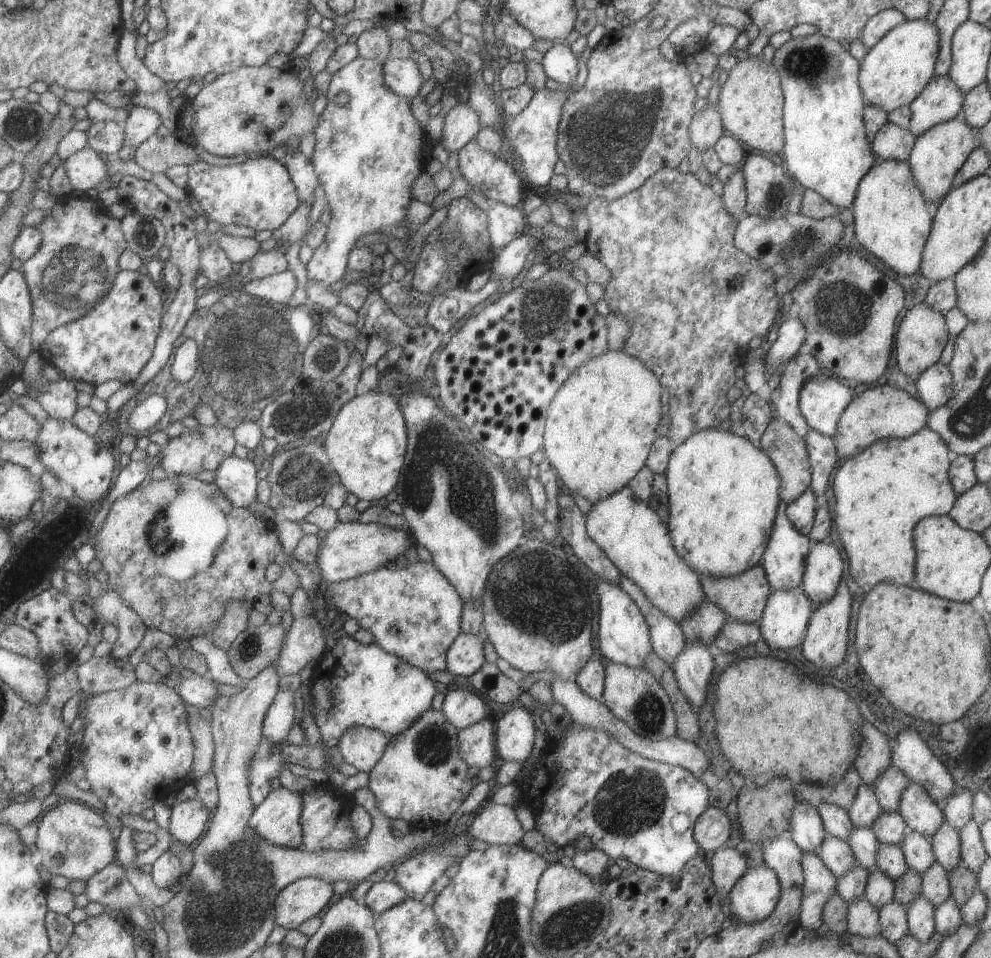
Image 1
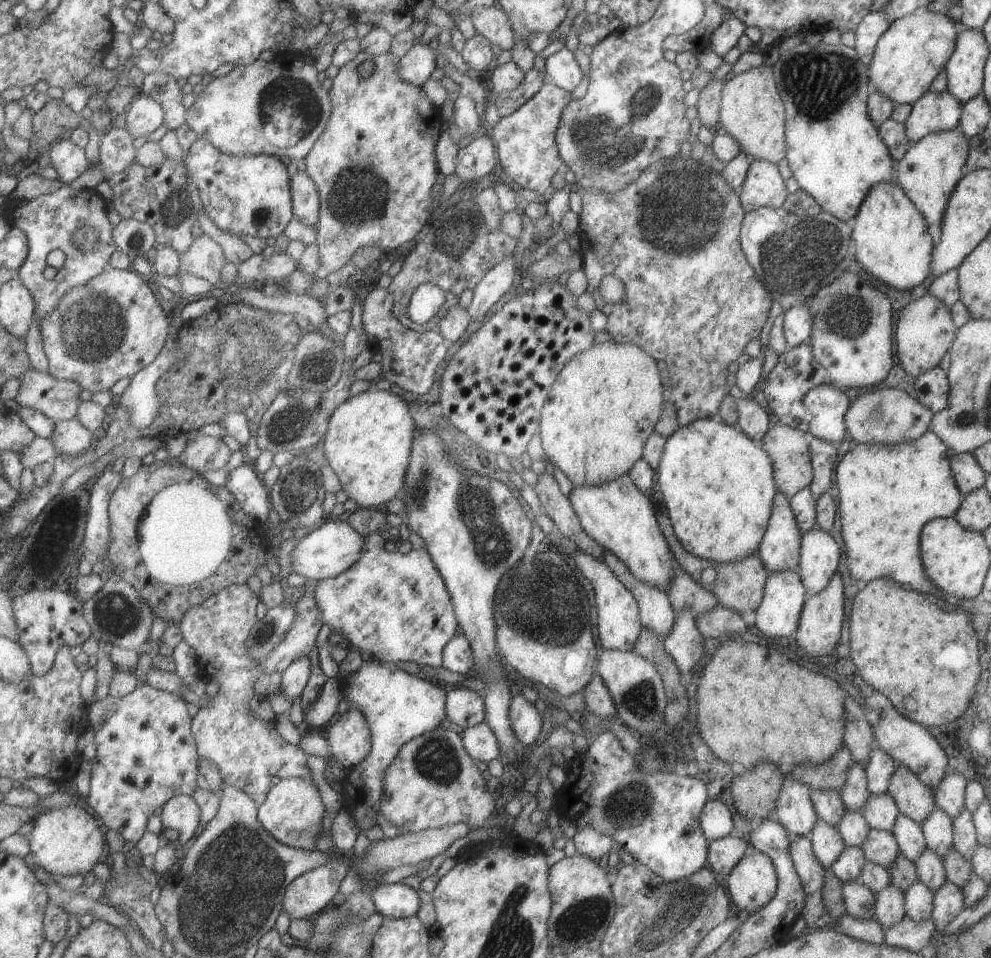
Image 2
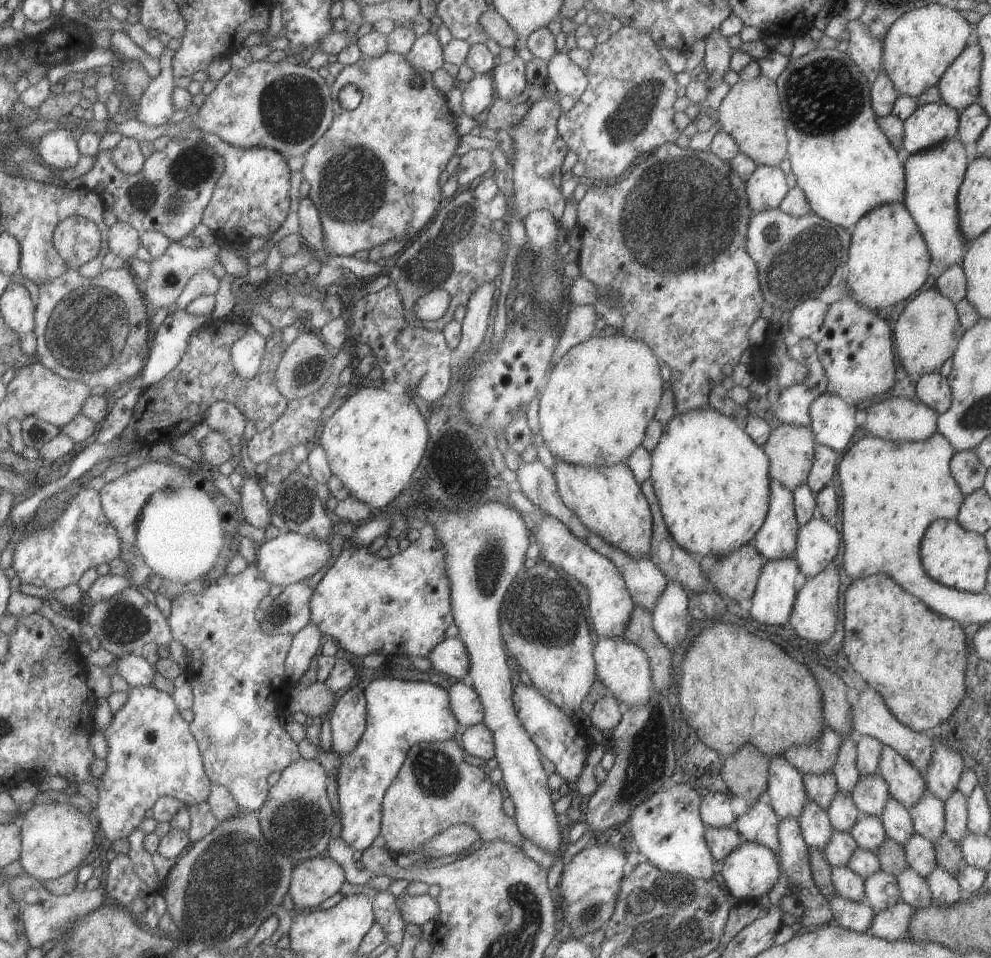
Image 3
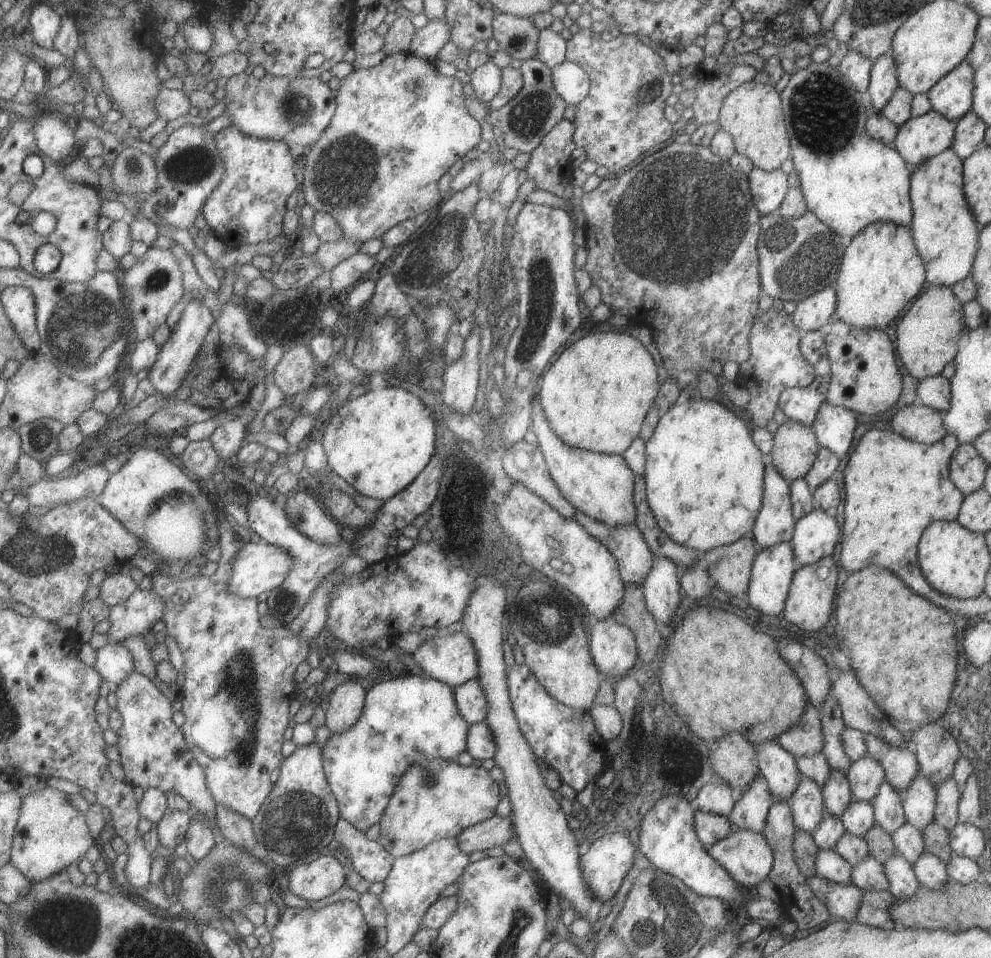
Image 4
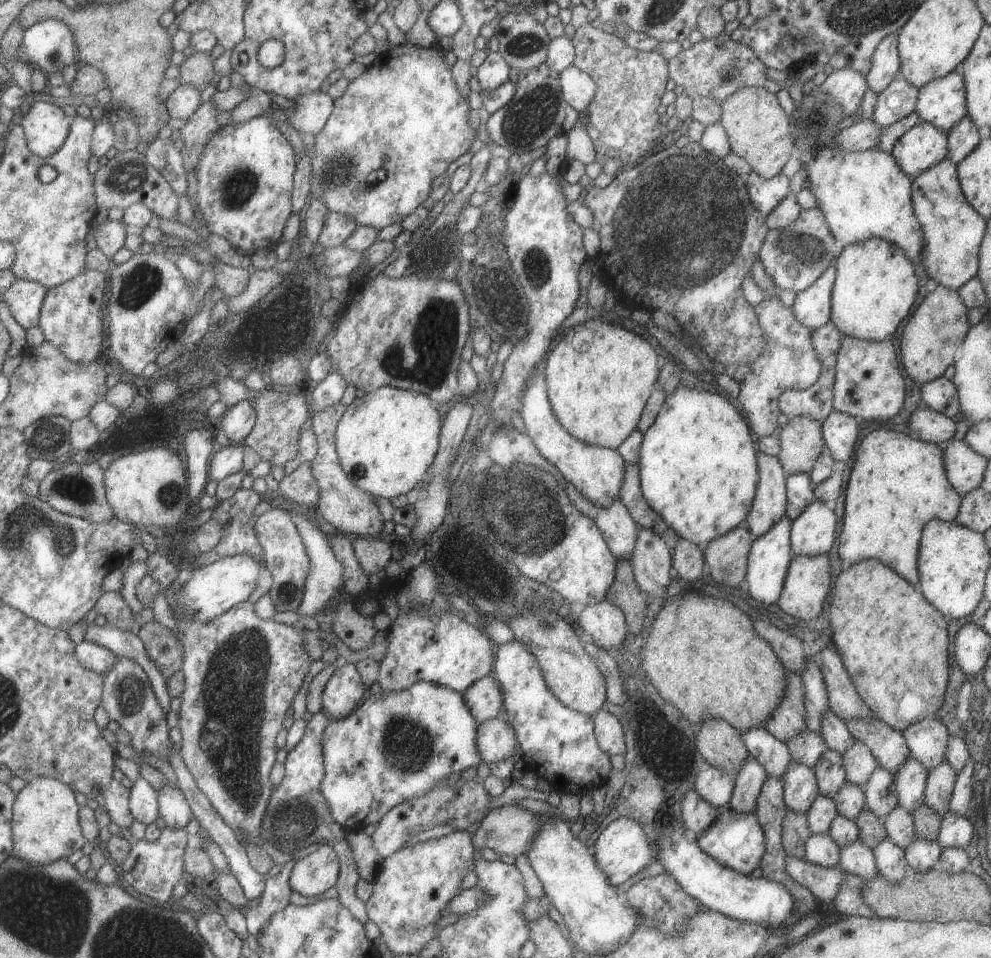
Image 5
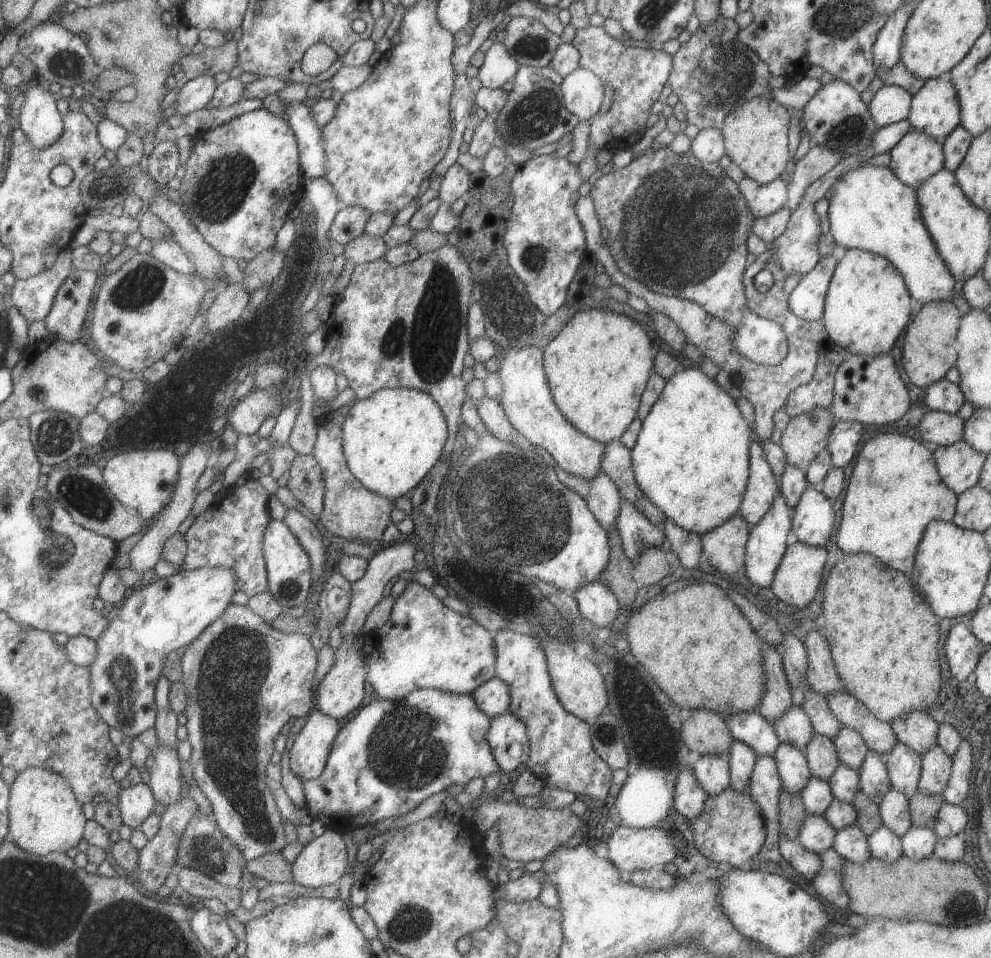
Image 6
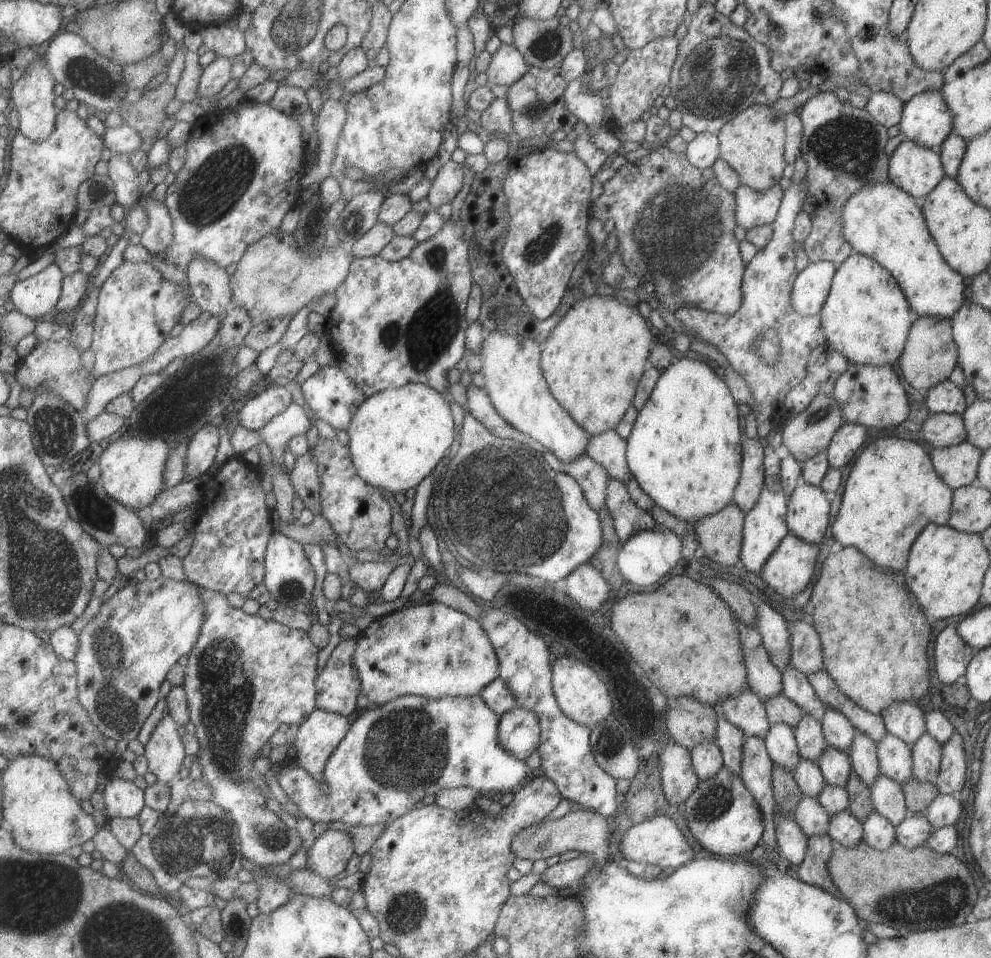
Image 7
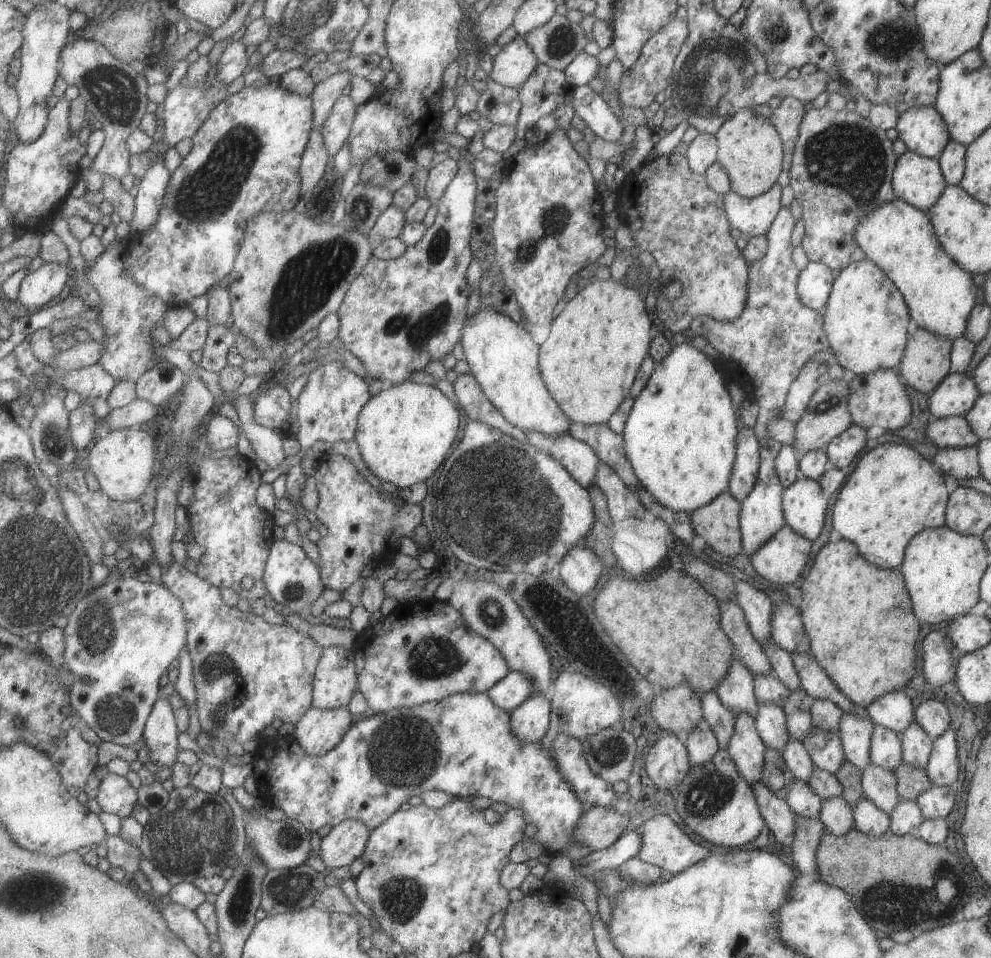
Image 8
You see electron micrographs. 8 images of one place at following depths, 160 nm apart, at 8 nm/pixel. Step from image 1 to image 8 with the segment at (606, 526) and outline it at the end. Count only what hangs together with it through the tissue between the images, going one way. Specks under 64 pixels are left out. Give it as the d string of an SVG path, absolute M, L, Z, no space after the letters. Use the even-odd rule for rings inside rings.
M483 309L464 322L460 343L470 374L479 383L487 400L522 431L535 431L549 437L569 434L570 420L545 388L538 367L538 345L531 339L528 327L518 325L501 313Z

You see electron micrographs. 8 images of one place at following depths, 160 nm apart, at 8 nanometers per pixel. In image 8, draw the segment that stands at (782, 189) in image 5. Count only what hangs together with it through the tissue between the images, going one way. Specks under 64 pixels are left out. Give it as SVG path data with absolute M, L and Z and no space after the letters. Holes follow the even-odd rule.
M775 182L767 192L751 198L739 196L739 194L733 191L722 195L723 208L732 228L739 230L746 238L764 235L780 209L779 197L781 188L782 187Z

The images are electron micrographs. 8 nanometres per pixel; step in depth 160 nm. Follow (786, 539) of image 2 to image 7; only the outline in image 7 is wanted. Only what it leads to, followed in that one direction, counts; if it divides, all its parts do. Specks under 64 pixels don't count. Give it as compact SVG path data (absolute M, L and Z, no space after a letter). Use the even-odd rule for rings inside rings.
M743 436L741 440L740 474L737 486L733 490L732 503L743 512L743 515L755 506L763 486L764 448L764 442L759 439Z

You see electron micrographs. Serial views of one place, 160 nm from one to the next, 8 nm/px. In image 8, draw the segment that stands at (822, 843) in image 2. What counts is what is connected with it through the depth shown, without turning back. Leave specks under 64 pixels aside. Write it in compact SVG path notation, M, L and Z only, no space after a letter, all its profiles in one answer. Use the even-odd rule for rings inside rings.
M758 703L754 725L765 746L781 753L790 739L782 707L773 703Z

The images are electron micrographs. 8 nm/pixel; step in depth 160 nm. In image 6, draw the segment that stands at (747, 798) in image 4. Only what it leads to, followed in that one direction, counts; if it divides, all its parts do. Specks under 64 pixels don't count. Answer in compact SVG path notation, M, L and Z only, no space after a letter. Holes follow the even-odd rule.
M731 738L726 756L731 788L734 792L748 793L749 776L751 776L757 755L747 744Z

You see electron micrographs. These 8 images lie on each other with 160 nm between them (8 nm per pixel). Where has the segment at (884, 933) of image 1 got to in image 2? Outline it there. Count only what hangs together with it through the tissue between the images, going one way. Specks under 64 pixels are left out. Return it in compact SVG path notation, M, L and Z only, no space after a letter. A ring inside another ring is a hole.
M889 884L874 894L874 915L872 919L882 926L891 928L904 916L904 894L895 886Z

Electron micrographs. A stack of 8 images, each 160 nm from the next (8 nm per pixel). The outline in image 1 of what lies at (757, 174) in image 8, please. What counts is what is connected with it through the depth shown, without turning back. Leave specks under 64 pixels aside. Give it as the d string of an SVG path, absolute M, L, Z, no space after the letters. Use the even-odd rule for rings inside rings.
M748 56L745 60L740 60L728 72L727 80L719 92L718 108L723 130L726 134L733 136L747 150L759 150L763 155L779 155L783 150L783 130L782 130L782 107L783 98L780 88L777 70L771 61L767 62L760 56Z

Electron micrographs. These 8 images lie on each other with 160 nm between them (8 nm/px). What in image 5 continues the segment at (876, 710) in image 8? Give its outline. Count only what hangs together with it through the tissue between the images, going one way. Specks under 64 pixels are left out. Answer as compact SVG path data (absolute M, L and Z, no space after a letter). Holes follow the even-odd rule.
M924 718L908 726L901 734L905 737L910 756L919 761L928 771L933 770L940 762L945 760L944 752L950 734L939 720Z

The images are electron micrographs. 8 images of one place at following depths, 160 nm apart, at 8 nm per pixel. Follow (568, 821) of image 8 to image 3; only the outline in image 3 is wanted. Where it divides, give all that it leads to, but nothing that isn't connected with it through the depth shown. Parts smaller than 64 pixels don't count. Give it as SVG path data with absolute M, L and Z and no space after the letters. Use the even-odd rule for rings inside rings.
M379 678L371 680L364 689L366 699L366 728L357 746L347 752L339 754L339 766L335 774L337 784L337 797L339 800L339 837L346 842L349 847L360 854L366 850L374 838L379 835L380 821L382 816L382 796L391 782L395 779L400 770L406 753L413 744L421 742L445 742L453 739L457 732L459 722L455 721L455 716L451 712L448 700L448 691L441 686L429 684L429 682L404 682L395 678Z

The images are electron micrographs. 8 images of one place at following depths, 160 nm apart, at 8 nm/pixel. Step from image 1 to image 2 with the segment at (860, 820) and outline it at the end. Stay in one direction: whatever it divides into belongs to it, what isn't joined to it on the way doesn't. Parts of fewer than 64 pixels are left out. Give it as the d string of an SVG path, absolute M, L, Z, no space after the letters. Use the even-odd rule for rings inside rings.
M852 762L839 794L845 810L861 814L863 805L870 793L867 790L864 768L859 763Z

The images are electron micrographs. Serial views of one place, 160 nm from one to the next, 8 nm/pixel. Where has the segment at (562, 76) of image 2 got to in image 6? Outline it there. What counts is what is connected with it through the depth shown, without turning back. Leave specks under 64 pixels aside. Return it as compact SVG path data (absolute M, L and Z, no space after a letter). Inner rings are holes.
M583 67L563 77L559 89L563 108L581 121L591 120L603 100L602 81Z

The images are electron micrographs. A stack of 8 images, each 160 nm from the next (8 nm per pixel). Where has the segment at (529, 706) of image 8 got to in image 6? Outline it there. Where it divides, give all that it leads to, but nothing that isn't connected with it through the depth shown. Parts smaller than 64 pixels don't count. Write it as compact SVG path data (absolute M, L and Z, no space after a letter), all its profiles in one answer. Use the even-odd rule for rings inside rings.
M511 712L491 718L485 738L491 748L493 760L504 776L525 766L529 756L527 728Z

